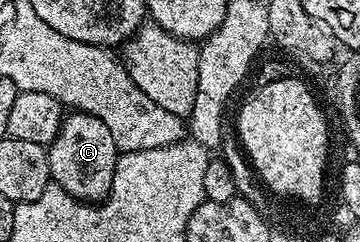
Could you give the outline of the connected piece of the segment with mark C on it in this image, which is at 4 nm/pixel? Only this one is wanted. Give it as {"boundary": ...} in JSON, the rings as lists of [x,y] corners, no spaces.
{"boundary":[[[72,112],[65,117],[60,134],[47,147],[51,181],[81,202],[99,204],[112,193],[118,151],[110,128],[98,116]]]}

